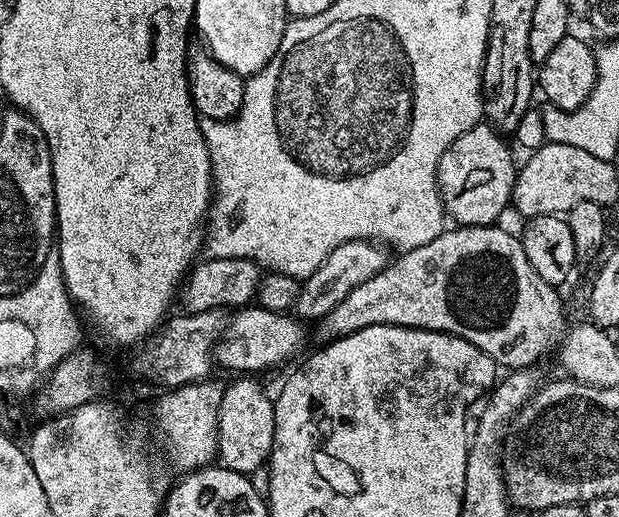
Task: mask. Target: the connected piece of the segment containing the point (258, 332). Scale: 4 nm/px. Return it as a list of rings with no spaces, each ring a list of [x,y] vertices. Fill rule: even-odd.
[[[258,305],[238,308],[215,343],[214,362],[231,373],[255,373],[279,367],[303,347],[303,327],[294,314],[270,311]]]

